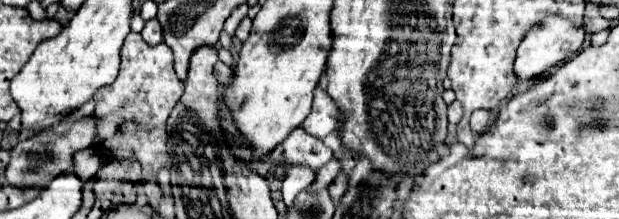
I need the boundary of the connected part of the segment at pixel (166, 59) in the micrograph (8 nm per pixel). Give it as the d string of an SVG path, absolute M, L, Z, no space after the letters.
M130 32L122 46L122 68L118 78L100 88L100 92L94 96L96 110L90 116L96 122L94 148L114 158L136 158L142 166L144 178L156 176L168 160L166 120L182 92L184 82L180 82L172 70L170 46L164 42L158 46L148 46L142 40L142 34Z

